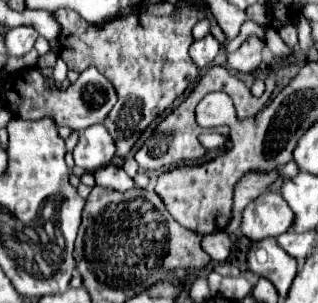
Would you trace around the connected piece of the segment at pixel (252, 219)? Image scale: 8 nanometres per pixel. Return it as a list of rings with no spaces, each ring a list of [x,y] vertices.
[[[264,192],[250,202],[242,216],[242,234],[250,240],[276,238],[288,232],[294,224],[294,212],[276,192]]]

